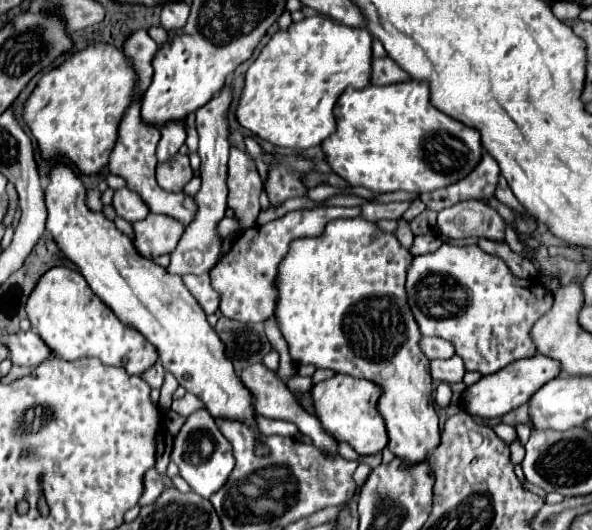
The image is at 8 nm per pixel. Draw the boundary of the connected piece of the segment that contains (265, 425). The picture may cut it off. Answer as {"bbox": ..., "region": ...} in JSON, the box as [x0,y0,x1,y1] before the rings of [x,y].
{"bbox":[256,415,298,437],"region":[[[256,415],[256,429],[262,435],[288,435],[288,437],[298,435],[296,425],[292,425],[288,421],[278,421],[278,419],[264,419],[260,415]]]}

